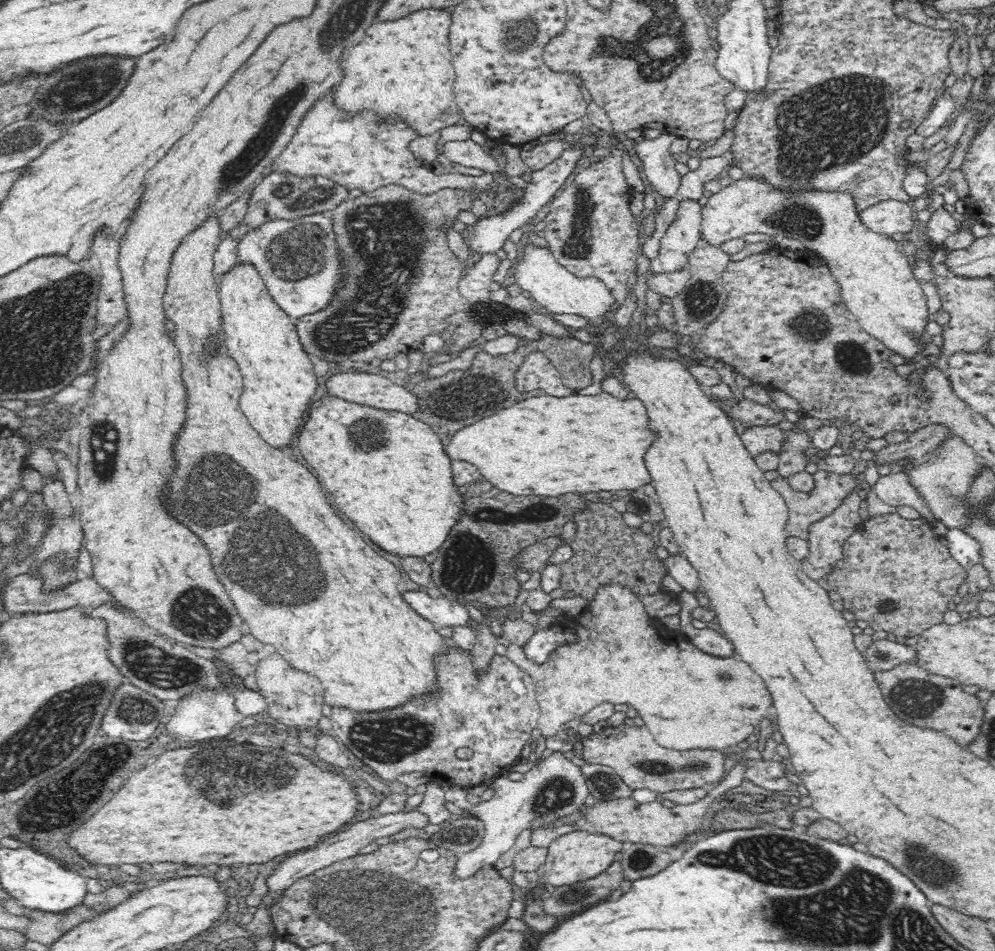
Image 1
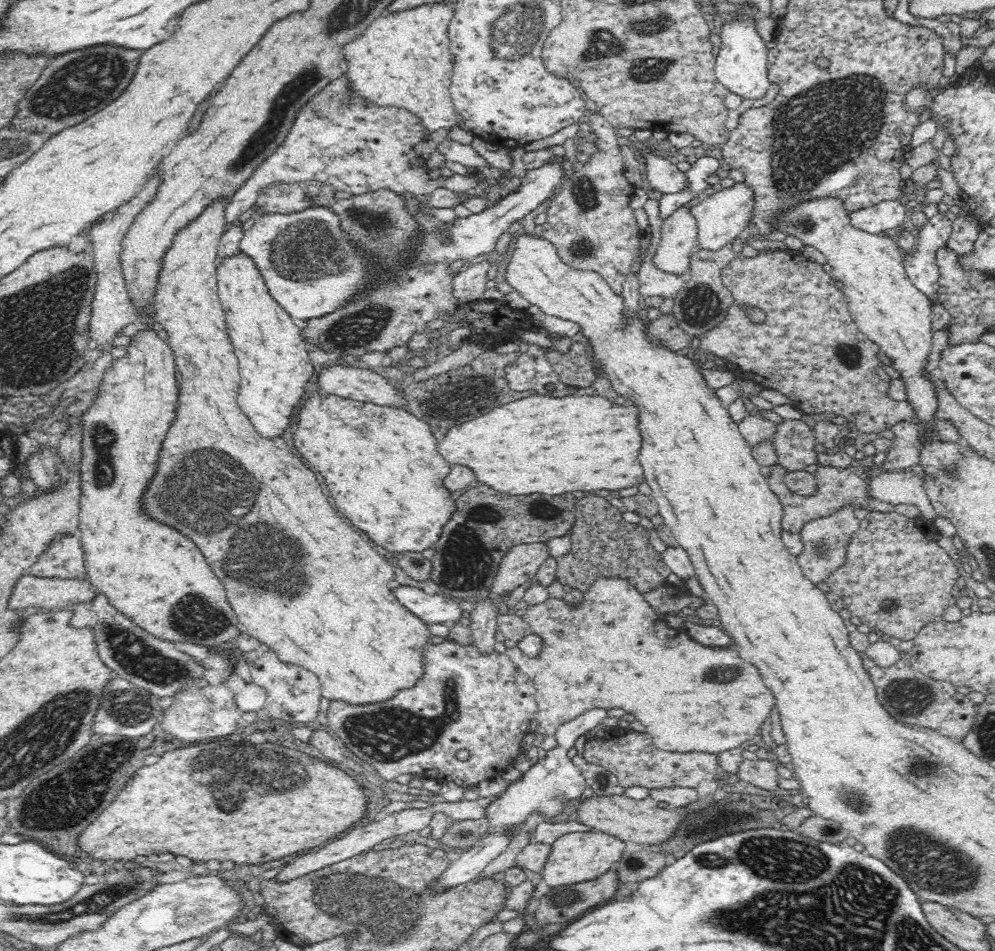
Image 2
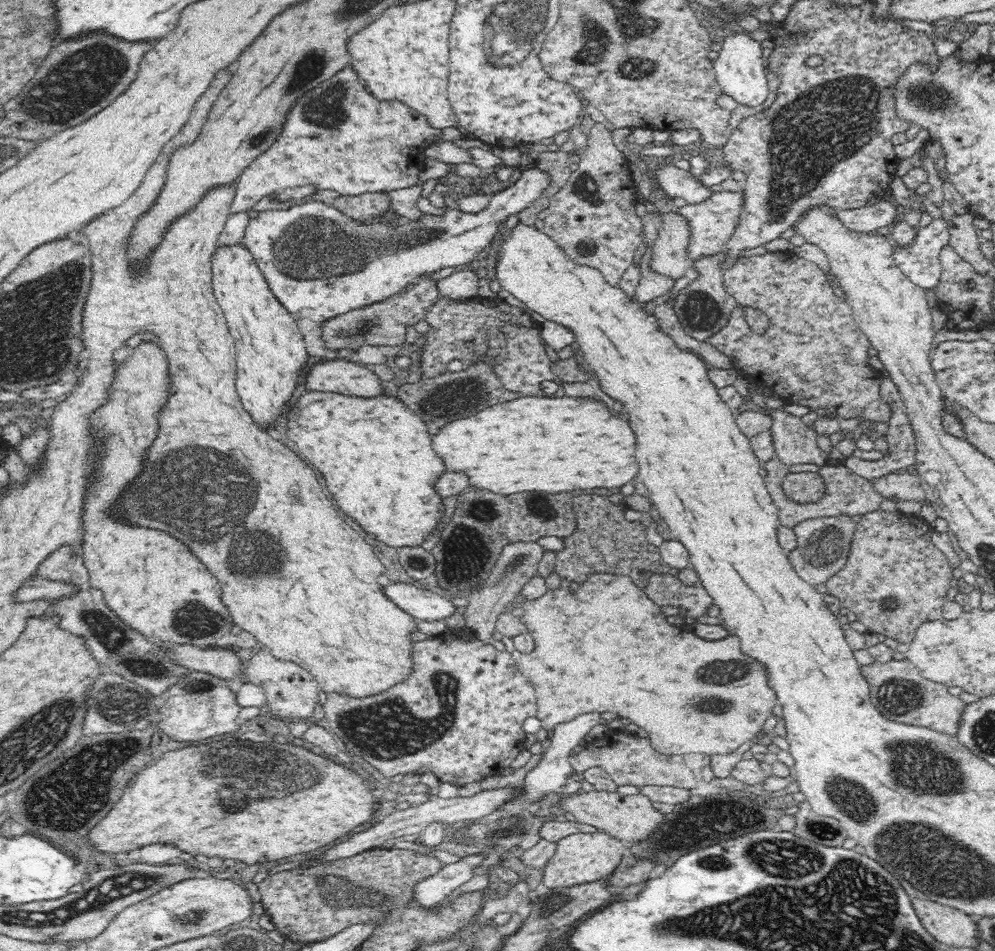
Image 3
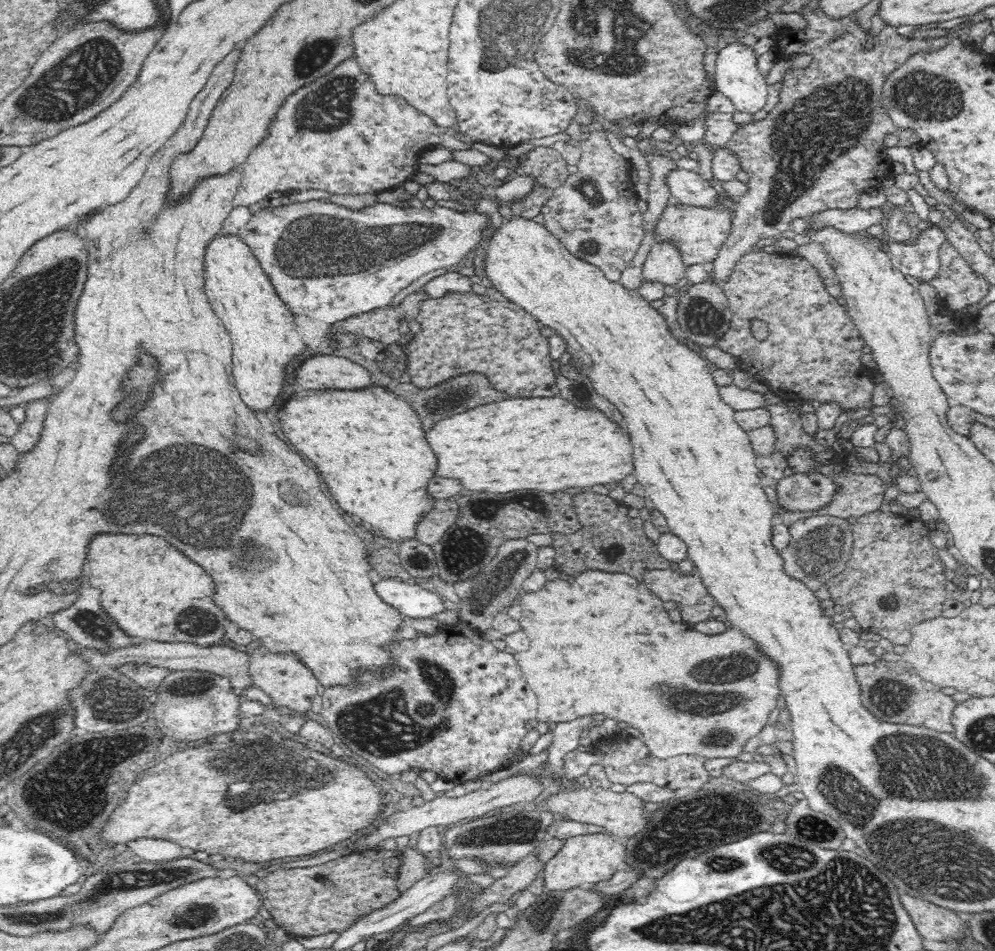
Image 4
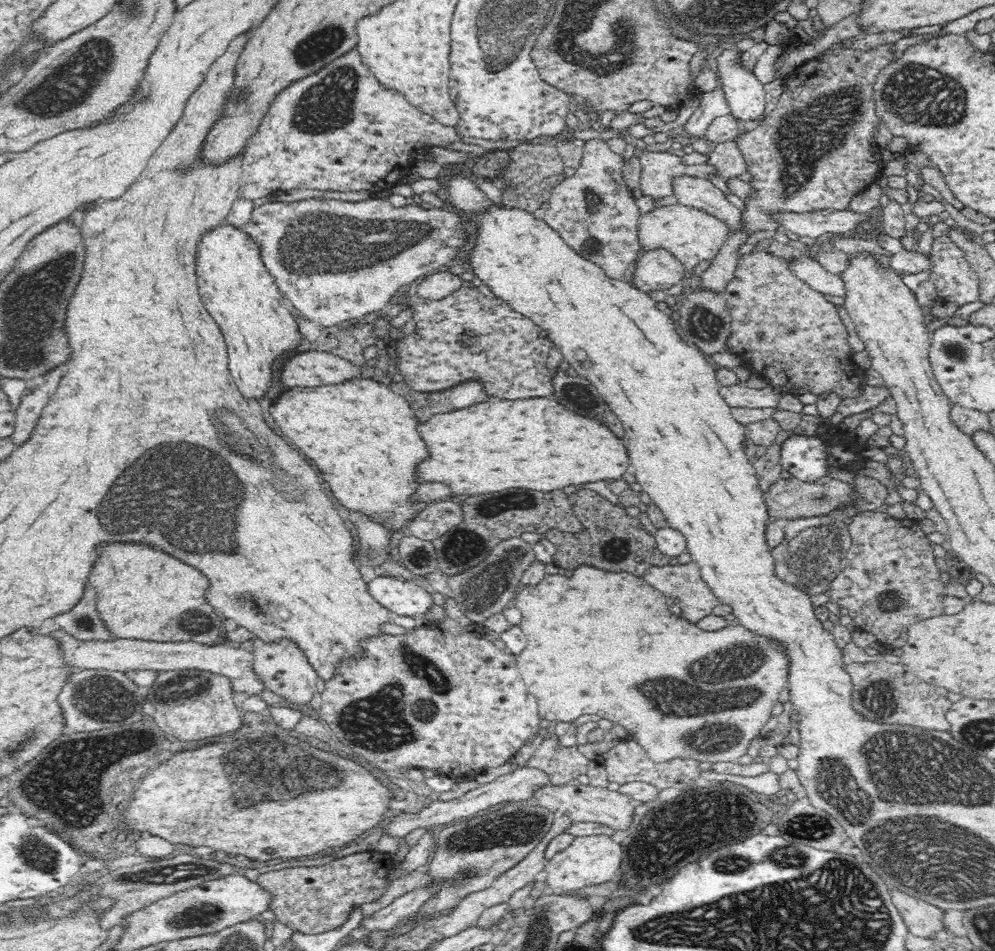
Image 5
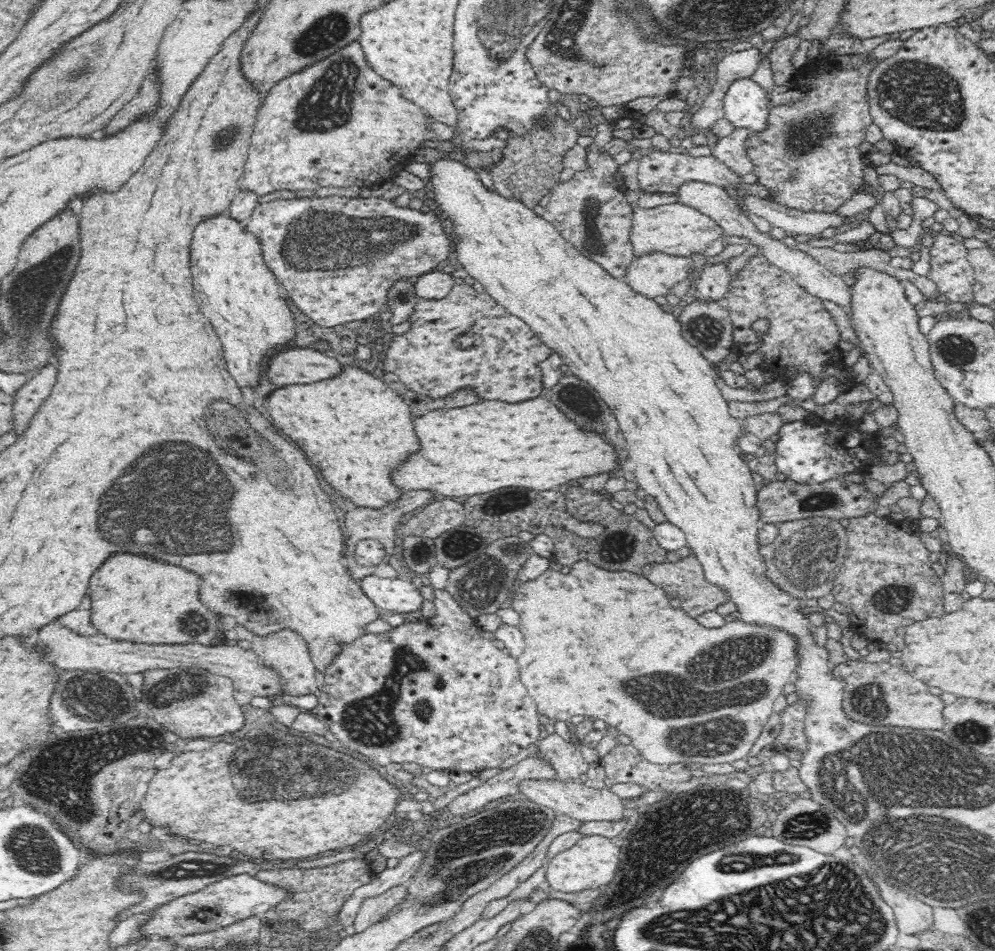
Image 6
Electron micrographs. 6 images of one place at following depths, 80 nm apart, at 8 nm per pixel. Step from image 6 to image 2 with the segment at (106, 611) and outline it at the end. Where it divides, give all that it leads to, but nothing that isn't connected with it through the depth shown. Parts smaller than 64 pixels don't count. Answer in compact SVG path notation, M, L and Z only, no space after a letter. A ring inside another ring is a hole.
M144 330L138 332L134 336L134 340L128 346L128 354L116 362L112 362L114 370L108 370L104 374L102 380L102 388L100 388L100 396L86 414L84 414L84 428L82 428L82 460L81 460L81 473L79 479L81 482L81 499L80 499L80 512L79 512L79 539L81 541L81 548L85 556L85 568L87 569L87 580L96 592L105 594L108 598L109 604L114 606L125 618L128 618L133 624L142 628L146 633L156 637L157 639L166 639L172 642L188 642L188 644L201 644L202 646L216 649L222 643L236 637L240 632L240 625L238 623L236 614L233 608L227 602L226 592L222 586L222 582L212 574L210 566L206 564L202 552L194 546L194 542L190 542L186 536L182 536L180 532L176 532L174 528L168 528L164 524L152 522L142 514L142 506L140 506L140 496L144 494L150 478L156 472L156 462L158 462L158 454L160 454L160 446L162 440L166 436L166 430L170 428L170 422L176 416L176 404L178 404L178 386L176 386L176 362L174 362L174 354L170 352L170 346L160 340L156 336L156 332L152 330Z

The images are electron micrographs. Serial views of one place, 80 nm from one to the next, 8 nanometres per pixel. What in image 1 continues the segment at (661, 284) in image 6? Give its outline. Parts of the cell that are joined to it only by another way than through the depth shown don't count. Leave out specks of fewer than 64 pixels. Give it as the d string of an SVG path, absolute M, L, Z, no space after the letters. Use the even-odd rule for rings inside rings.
M695 200L682 201L676 217L660 238L658 255L649 268L654 272L680 272L688 268L689 257L700 243L702 205Z

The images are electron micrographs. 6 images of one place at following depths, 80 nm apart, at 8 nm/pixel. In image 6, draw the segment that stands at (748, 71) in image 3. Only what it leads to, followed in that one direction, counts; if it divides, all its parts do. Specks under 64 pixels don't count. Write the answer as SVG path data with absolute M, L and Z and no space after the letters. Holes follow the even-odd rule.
M750 77L736 78L723 98L723 118L736 130L751 131L750 135L768 130L769 106L764 92Z

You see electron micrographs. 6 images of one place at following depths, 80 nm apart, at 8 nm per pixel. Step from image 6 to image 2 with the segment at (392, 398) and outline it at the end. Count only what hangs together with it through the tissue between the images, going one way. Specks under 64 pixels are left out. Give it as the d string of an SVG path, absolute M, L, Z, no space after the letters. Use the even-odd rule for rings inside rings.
M238 250L232 256L224 256L222 260L217 260L216 266L218 298L225 312L227 331L238 359L240 373L238 404L259 434L264 438L280 441L282 432L288 428L288 418L292 418L292 414L298 410L296 402L300 402L306 392L304 388L306 382L314 374L314 366L308 355L307 344L300 335L301 328L293 322L291 316L269 293L264 277L250 256ZM323 393L319 395L312 395L305 400L303 405L300 405L298 412L297 428L294 428L292 434L292 441L294 448L300 453L299 457L305 462L305 464L320 472L326 480L325 488L330 488L330 498L336 502L336 510L339 510L340 514L351 522L360 530L363 530L375 544L383 546L390 552L425 552L434 547L436 540L440 538L442 534L442 528L444 524L450 520L452 512L455 511L456 495L450 494L448 489L444 487L444 478L446 474L450 472L448 468L448 461L437 451L436 438L430 432L431 428L425 420L420 420L417 416L414 416L408 409L402 406L382 406L381 404L374 404L373 402L362 402L360 400L354 400L350 398L344 398L342 396Z

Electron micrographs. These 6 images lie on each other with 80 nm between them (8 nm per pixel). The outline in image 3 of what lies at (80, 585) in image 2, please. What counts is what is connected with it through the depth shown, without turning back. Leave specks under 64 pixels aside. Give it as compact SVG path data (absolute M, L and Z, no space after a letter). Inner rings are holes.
M34 578L30 580L28 584L24 584L18 592L16 592L16 600L18 602L30 602L30 600L40 600L40 598L46 598L46 600L58 600L60 598L71 596L76 593L77 588L74 585L68 583L52 581L50 579Z

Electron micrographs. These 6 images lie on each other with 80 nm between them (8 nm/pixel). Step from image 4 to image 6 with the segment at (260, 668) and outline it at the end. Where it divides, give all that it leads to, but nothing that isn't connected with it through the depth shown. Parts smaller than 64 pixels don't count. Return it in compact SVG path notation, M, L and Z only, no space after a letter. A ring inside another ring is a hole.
M292 629L268 634L268 636L254 635L251 642L251 650L255 653L262 665L273 668L281 674L285 692L290 696L302 696L302 694L314 694L316 692L316 667L310 657L310 649L302 635Z

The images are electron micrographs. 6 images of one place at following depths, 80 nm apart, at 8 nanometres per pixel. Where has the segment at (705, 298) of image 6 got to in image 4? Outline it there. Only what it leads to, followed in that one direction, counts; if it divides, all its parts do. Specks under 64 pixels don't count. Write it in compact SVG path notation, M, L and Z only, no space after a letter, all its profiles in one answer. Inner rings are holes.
M820 7L814 12L804 8L800 13L806 19L806 28L781 30L775 42L776 51L779 58L785 59L808 52L813 62L803 69L790 70L781 81L779 102L772 112L760 122L742 125L726 145L738 157L742 171L748 173L750 180L747 185L750 190L735 200L737 207L733 211L730 234L717 258L708 265L708 277L716 284L722 285L730 278L738 261L751 252L756 242L789 230L790 220L830 209L854 208L864 191L880 188L885 177L891 177L893 162L886 155L883 139L886 134L900 131L880 102L882 84L892 70L908 60L908 56L931 48L931 44L923 39L923 34L908 39L903 30L888 25L873 38L874 47L867 50L864 42L868 34L858 29L854 14L834 20L826 16Z

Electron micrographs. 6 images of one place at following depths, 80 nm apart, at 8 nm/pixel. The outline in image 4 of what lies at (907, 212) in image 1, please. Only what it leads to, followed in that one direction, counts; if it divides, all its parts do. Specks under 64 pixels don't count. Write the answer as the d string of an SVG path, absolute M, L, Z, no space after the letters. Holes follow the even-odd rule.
M882 207L873 209L830 209L814 213L805 218L794 218L788 224L795 234L807 234L808 231L817 231L821 228L834 227L846 234L865 234L878 231L880 220L884 218Z

